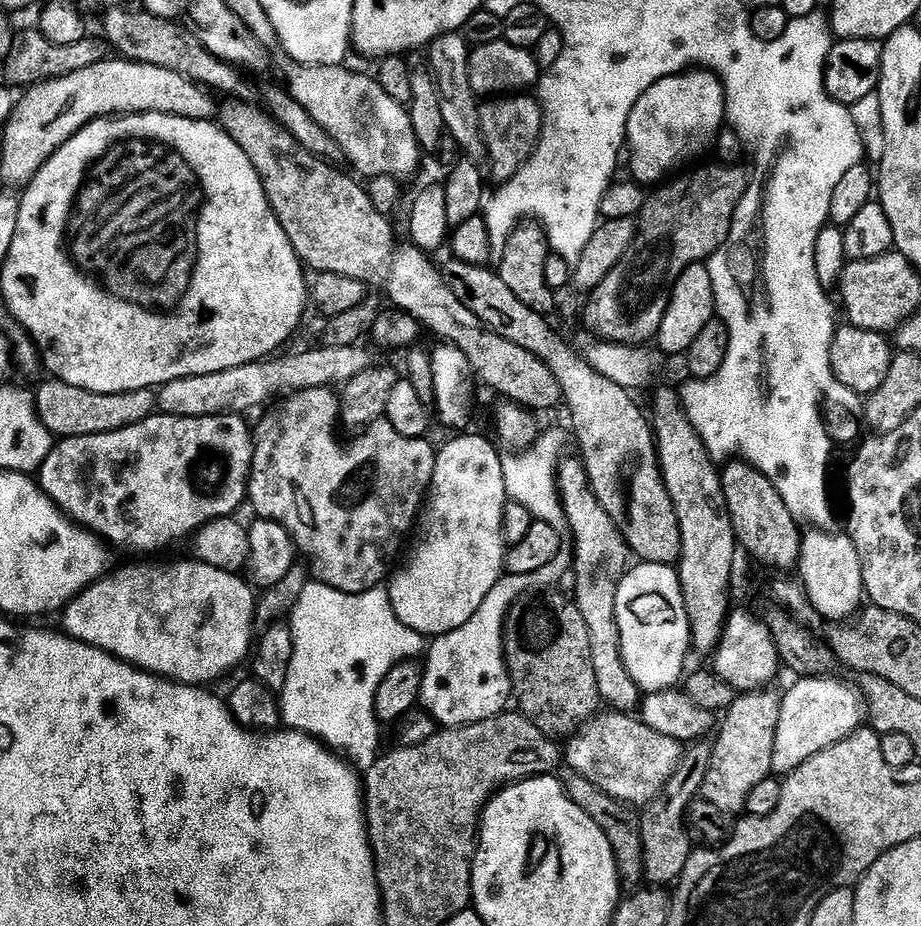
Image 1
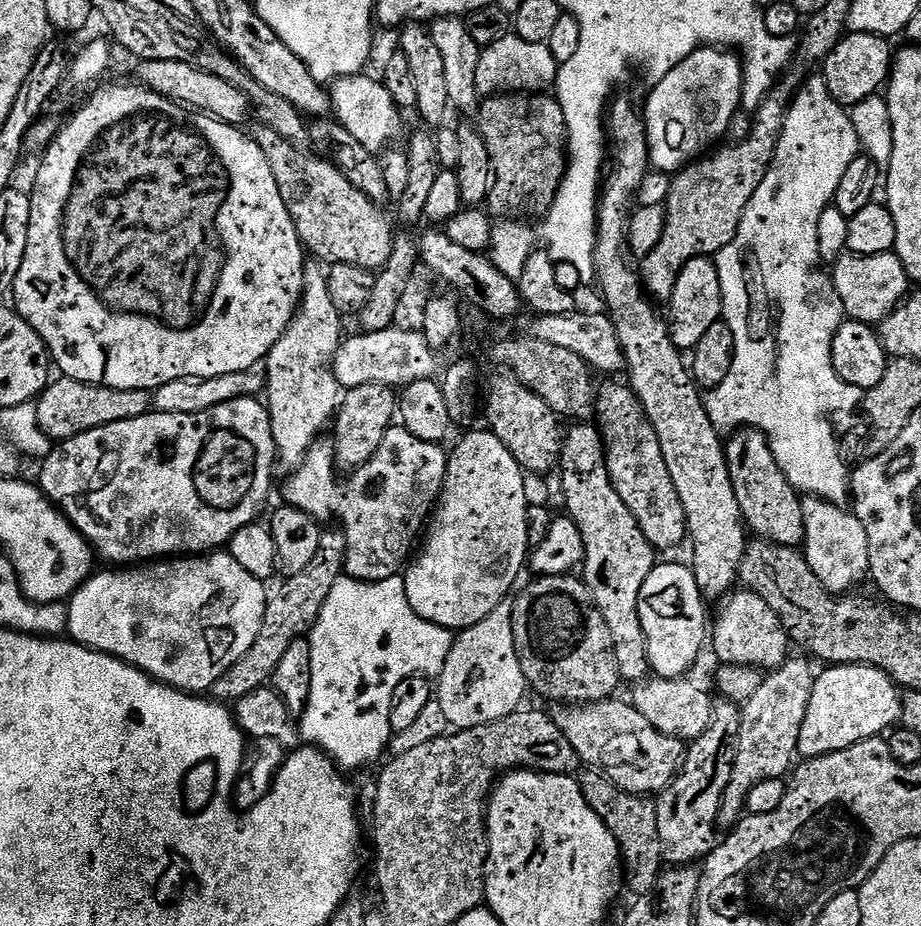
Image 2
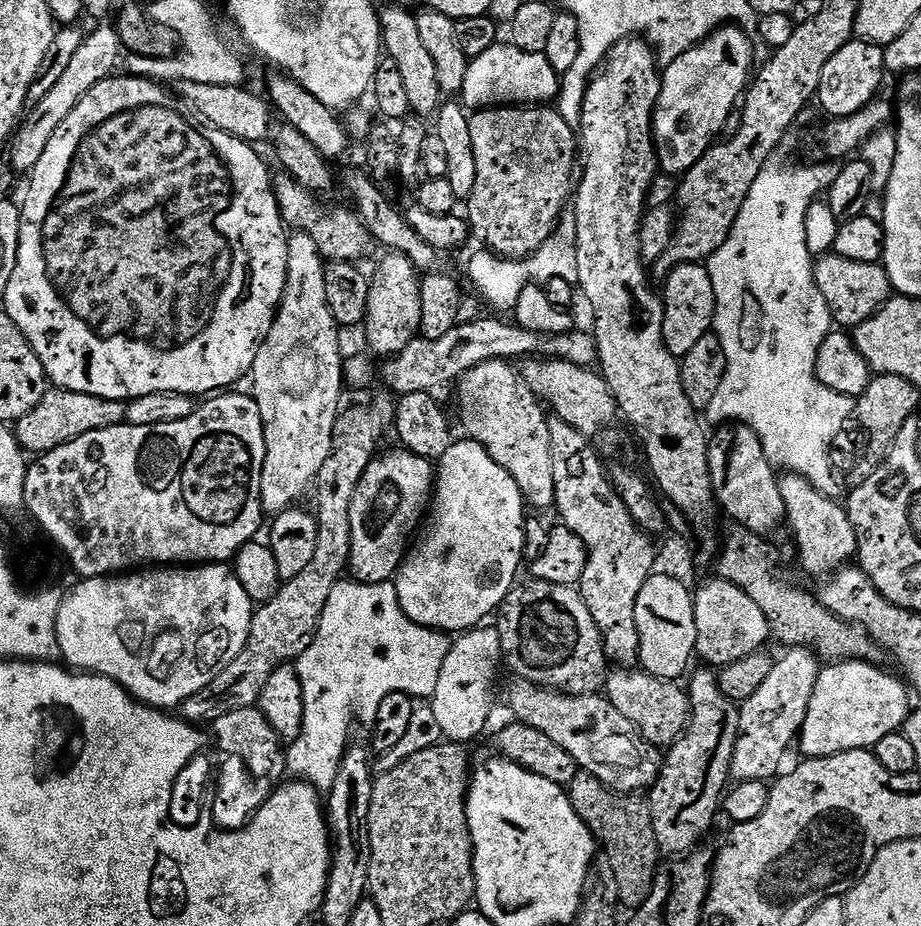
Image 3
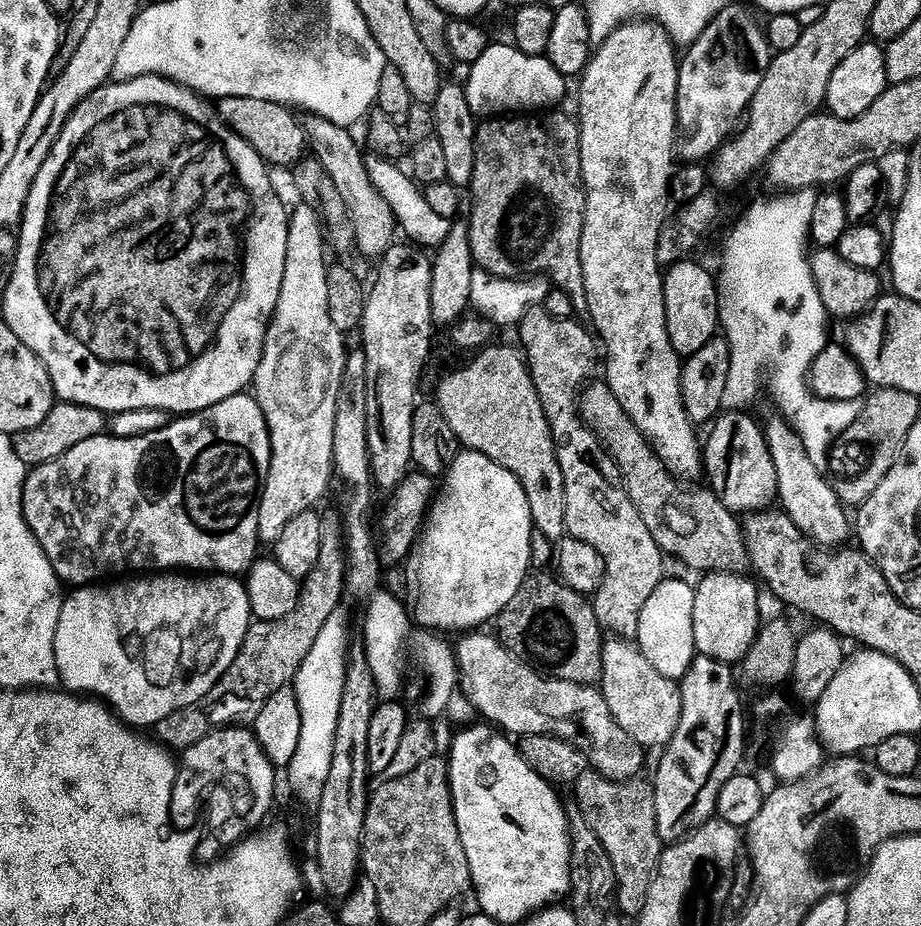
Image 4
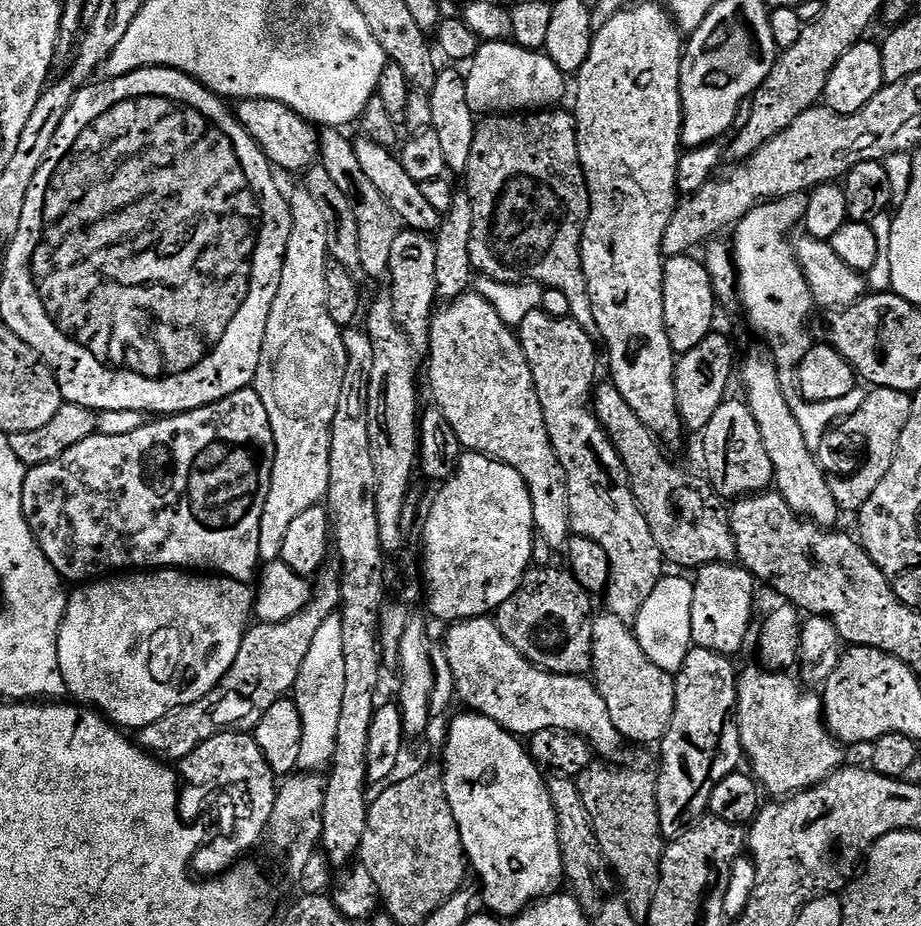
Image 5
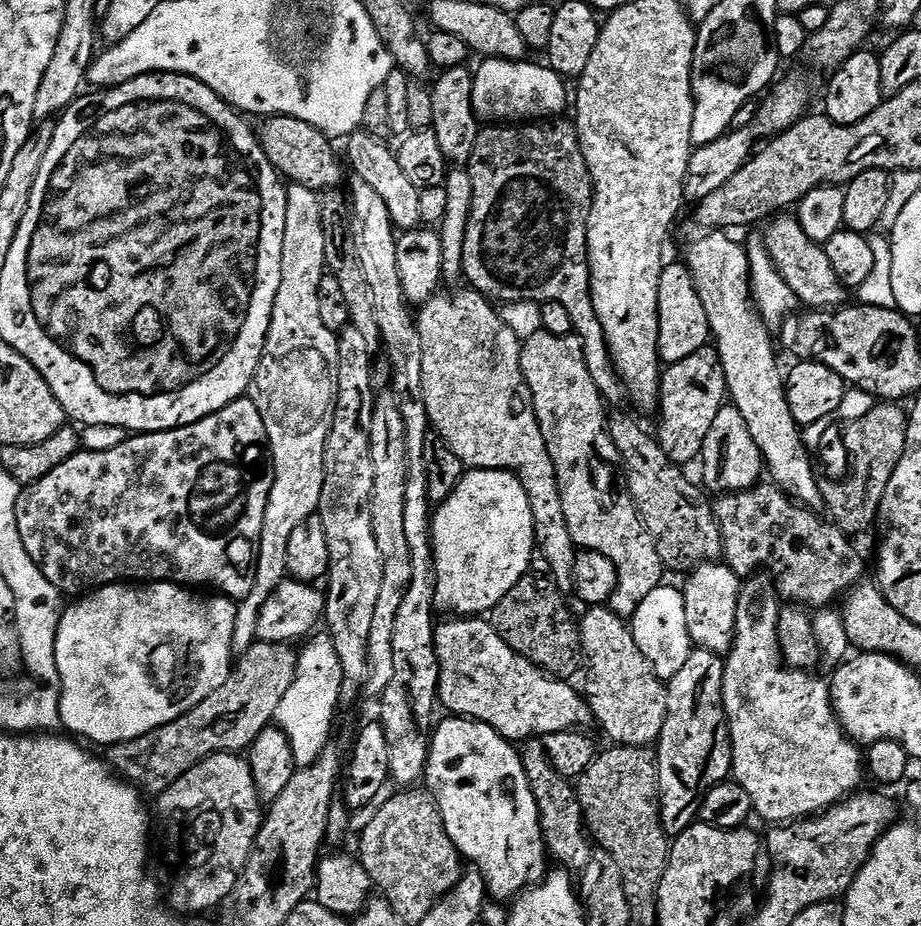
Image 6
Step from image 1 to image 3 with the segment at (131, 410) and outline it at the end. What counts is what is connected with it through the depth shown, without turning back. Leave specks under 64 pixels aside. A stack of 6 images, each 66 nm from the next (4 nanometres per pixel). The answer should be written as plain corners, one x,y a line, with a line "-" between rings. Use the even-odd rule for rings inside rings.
53,387
45,392
42,402
30,410
21,420
15,421
16,440
25,453
43,454
94,430
123,424
126,420
126,408
121,401
98,398
94,394
68,392
65,388

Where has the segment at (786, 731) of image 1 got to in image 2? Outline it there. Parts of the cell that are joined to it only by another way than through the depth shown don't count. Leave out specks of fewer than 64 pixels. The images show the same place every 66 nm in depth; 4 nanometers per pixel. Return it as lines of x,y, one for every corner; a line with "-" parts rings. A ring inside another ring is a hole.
865,664
828,666
812,681
804,720
795,741
801,757
825,756
887,733
897,723
902,696
886,673

